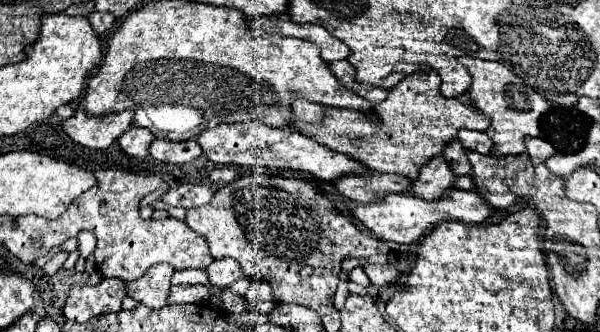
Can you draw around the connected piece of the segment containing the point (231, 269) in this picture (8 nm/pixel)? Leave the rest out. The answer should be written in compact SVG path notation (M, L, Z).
M232 259L212 261L204 271L206 271L206 275L208 275L208 283L214 285L214 287L228 287L228 285L234 283L236 279L246 277L246 275L242 275L240 265L238 265L236 261L232 261Z

